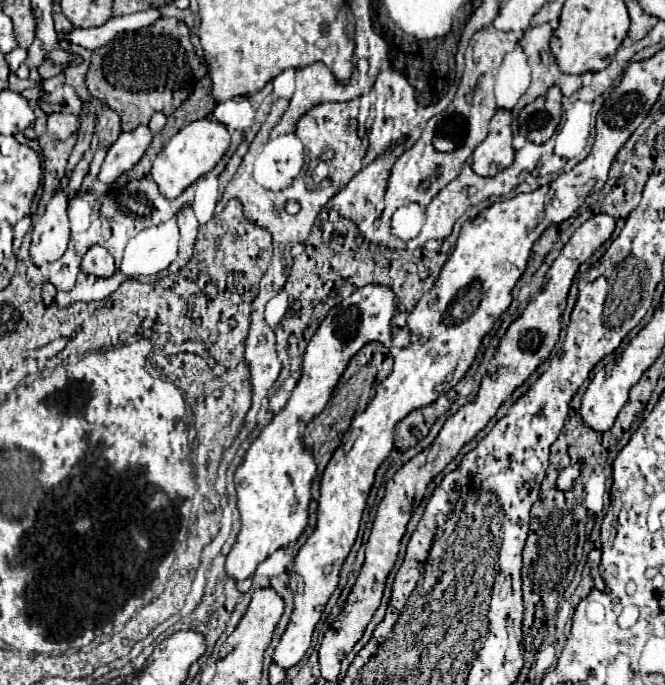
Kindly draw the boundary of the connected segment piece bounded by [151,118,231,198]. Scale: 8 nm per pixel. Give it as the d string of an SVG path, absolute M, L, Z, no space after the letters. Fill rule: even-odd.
M195 120L193 124L187 124L185 128L181 128L167 144L165 148L159 152L159 156L153 162L151 168L151 178L157 182L159 192L165 198L177 198L187 186L191 186L199 176L207 174L209 170L215 168L215 164L221 160L221 156L227 152L229 148L229 132L227 128L217 122L217 120Z

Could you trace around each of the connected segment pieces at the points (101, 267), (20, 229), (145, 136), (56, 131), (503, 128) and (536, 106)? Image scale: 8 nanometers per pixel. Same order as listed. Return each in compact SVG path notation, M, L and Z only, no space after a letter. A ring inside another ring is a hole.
M91 246L81 260L83 274L95 274L99 278L109 278L115 272L113 256L103 246Z
M26 216L17 222L14 227L14 236L13 236L13 250L17 252L19 246L21 246L21 240L25 236L25 232L31 227L31 216Z
M137 126L131 132L121 132L119 140L113 142L105 156L99 180L105 184L113 184L123 172L131 170L145 154L147 146L151 144L151 138L153 134L149 126Z
M55 112L47 116L47 132L55 140L67 140L79 130L79 118L69 112Z
M499 108L489 122L487 138L475 148L471 168L479 176L495 176L513 164L515 150L511 146L511 112Z
M557 86L519 112L519 134L533 144L547 142L561 122L561 90Z

